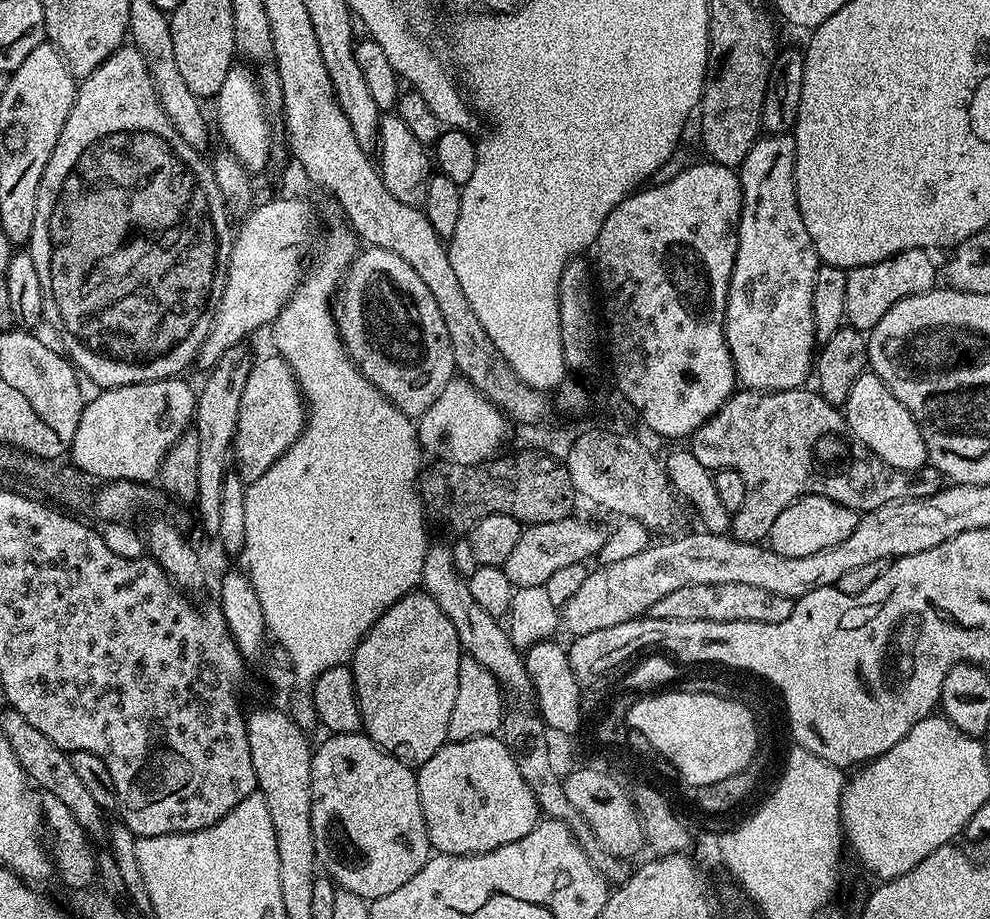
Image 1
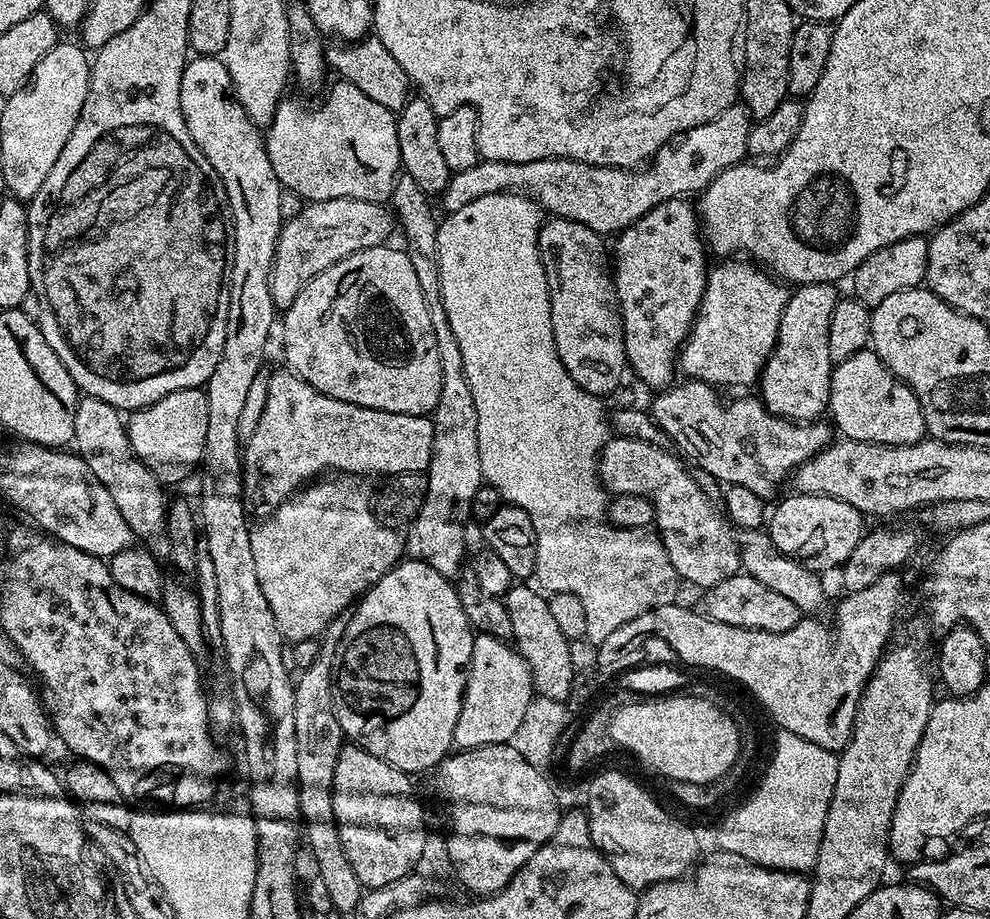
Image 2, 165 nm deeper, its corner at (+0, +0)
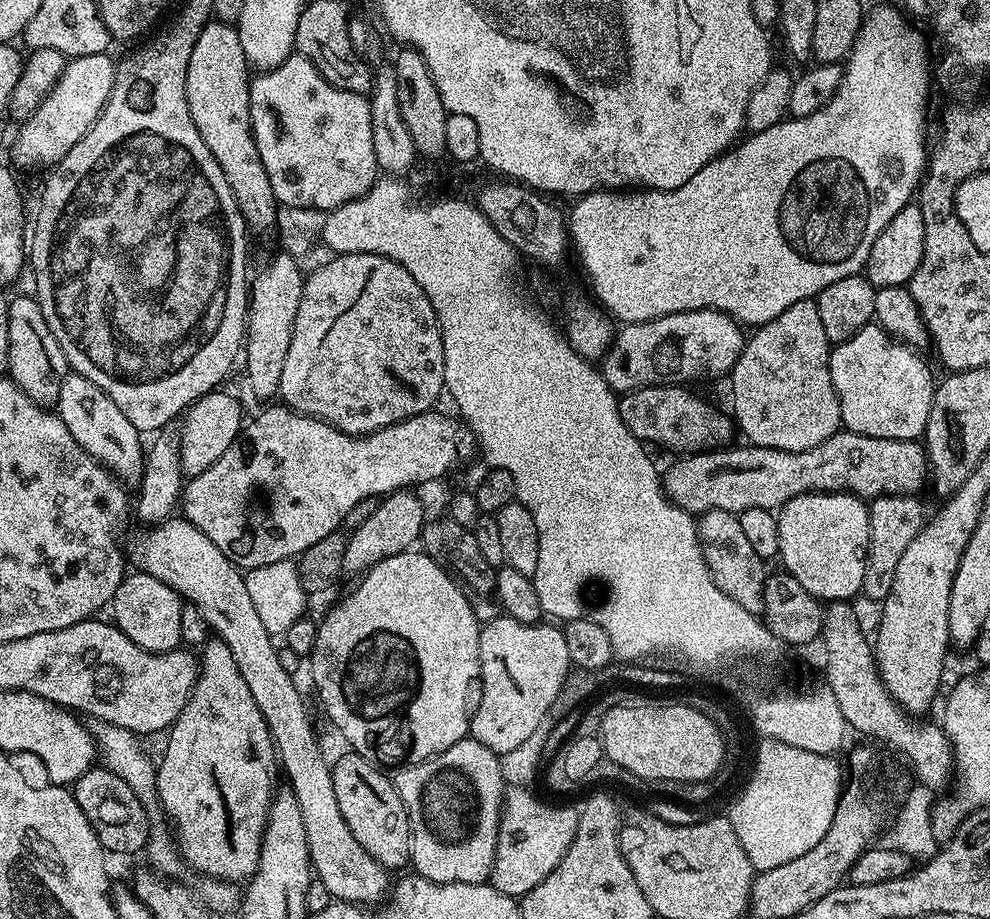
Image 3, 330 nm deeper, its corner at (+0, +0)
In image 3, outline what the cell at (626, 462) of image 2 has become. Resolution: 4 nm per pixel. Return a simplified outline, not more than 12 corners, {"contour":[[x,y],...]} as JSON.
{"contour":[[720,508],[699,517],[716,585],[763,613],[766,564]]}

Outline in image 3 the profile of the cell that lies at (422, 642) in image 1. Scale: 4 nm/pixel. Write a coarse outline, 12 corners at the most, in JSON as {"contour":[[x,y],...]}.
{"contour":[[420,550],[319,621],[320,704],[388,770],[470,732],[481,621]]}

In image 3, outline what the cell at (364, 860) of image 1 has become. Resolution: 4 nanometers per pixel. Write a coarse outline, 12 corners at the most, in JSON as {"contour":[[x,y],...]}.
{"contour":[[356,752],[331,769],[354,838],[385,868],[412,855],[393,777]]}

